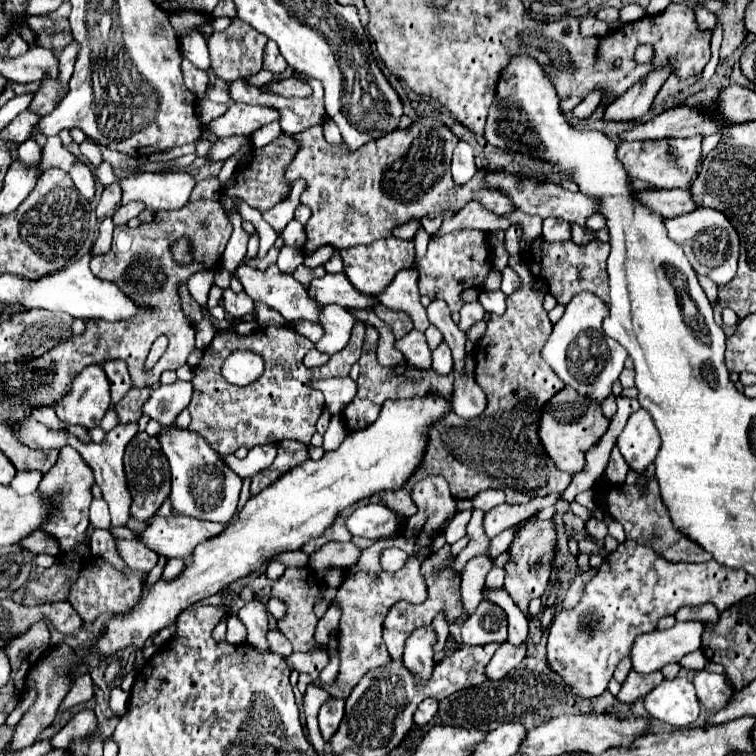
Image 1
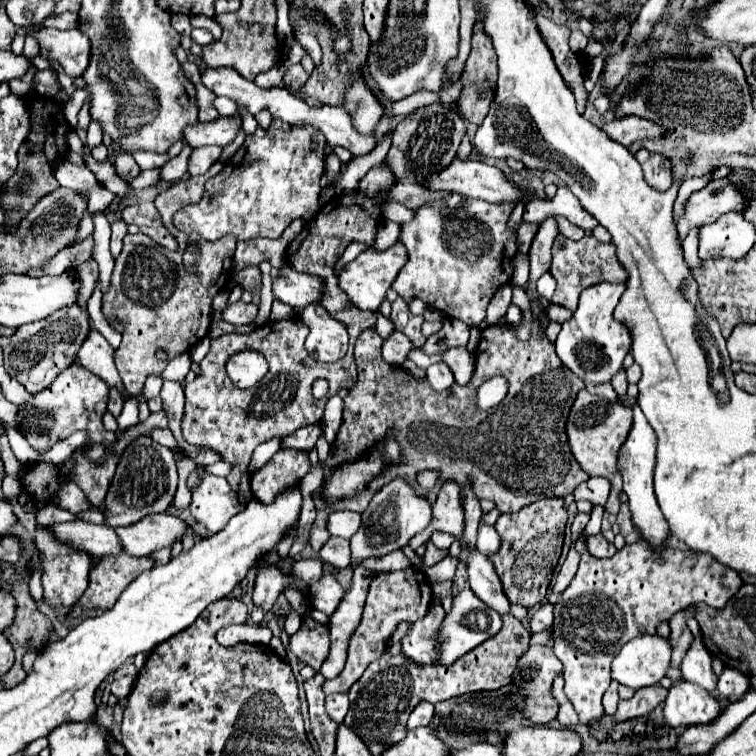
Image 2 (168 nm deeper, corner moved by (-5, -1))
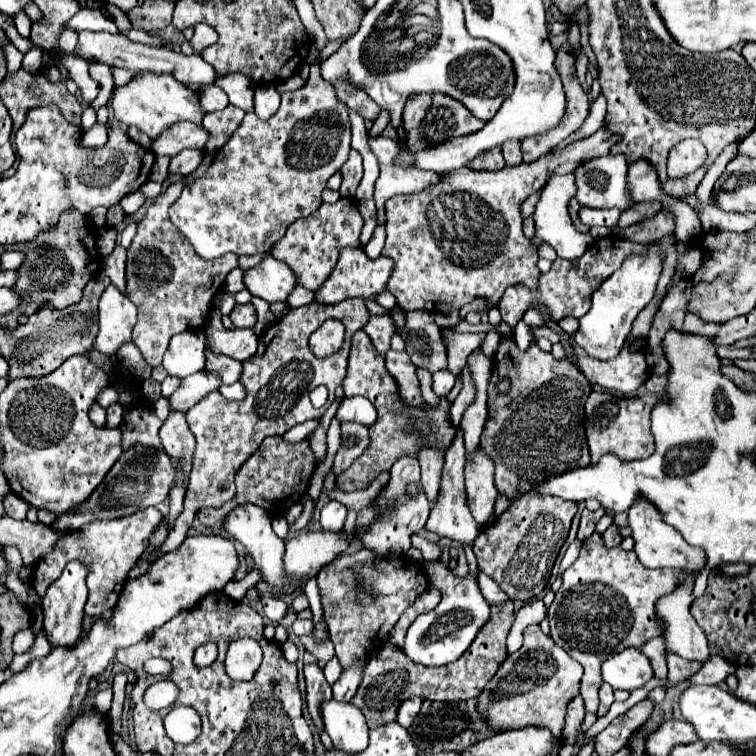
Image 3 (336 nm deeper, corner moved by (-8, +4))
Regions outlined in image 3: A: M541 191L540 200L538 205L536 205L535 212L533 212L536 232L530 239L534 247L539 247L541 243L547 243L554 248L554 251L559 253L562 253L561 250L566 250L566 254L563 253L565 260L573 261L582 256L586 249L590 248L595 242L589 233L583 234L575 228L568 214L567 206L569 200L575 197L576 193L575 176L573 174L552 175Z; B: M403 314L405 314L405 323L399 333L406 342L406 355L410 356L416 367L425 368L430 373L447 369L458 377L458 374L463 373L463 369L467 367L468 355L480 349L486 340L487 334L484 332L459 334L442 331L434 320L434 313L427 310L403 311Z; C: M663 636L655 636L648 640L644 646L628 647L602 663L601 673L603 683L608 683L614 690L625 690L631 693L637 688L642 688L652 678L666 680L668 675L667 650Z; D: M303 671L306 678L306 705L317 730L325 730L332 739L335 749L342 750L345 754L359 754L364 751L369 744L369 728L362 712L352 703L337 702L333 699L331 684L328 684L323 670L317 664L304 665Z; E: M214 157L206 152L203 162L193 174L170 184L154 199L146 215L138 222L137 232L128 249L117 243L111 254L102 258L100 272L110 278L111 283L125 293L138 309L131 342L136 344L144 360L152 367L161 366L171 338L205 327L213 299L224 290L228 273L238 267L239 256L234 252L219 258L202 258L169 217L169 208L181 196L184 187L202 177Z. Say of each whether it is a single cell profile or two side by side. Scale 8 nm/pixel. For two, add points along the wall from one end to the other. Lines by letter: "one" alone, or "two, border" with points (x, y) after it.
A: one
B: two, border (442, 331), (441, 336), (446, 348), (447, 368)
C: two, border (639, 647), (639, 650), (649, 660), (655, 676)
D: two, border (332, 699), (326, 701), (320, 707), (324, 729)
E: two, border (127, 249), (124, 265), (125, 292)

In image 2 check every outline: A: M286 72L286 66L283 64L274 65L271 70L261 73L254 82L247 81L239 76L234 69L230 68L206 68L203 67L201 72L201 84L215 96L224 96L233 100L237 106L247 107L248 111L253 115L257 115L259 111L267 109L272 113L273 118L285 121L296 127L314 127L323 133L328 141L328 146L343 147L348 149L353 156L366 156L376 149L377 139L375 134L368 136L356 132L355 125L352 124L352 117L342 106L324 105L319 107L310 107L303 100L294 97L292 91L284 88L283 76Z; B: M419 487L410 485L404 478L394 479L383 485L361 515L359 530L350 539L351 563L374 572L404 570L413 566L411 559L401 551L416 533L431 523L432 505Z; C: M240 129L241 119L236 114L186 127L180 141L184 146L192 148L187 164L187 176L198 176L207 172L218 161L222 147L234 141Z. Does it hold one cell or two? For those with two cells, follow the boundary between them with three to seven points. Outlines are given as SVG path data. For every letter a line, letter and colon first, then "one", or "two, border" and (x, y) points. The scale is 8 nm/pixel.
A: two, border (253, 82), (262, 88), (283, 88)
B: two, border (400, 550), (392, 550), (379, 557), (371, 556), (360, 564)
C: two, border (221, 148), (217, 144), (211, 144), (192, 149)

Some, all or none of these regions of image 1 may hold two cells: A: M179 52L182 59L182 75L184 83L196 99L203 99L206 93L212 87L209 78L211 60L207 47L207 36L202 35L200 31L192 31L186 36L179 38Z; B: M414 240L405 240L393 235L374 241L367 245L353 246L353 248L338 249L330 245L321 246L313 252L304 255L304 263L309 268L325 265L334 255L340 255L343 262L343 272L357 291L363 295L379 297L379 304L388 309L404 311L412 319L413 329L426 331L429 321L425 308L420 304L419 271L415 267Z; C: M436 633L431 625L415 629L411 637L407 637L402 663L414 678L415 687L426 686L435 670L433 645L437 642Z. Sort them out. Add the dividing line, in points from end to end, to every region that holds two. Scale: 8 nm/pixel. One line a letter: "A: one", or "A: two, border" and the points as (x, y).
A: two, border (183, 59), (189, 59), (198, 68), (209, 73)
B: two, border (413, 266), (400, 270), (379, 296)
C: one

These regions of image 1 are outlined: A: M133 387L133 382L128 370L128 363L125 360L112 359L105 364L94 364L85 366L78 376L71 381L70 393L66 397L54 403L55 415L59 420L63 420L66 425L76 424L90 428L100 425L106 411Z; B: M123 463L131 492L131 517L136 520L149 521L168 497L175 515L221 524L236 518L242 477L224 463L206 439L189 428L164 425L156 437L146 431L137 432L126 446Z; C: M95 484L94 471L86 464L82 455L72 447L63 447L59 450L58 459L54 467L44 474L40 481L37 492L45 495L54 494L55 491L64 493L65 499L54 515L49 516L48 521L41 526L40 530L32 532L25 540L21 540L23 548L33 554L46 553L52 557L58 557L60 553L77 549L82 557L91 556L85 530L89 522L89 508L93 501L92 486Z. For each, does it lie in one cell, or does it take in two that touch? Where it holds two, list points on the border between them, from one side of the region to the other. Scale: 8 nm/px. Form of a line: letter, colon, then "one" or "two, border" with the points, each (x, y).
A: two, border (103, 365), (102, 371), (109, 383), (110, 403), (112, 405)
B: two, border (156, 437), (169, 465), (169, 496)
C: two, border (41, 529), (47, 531), (57, 541), (61, 552)

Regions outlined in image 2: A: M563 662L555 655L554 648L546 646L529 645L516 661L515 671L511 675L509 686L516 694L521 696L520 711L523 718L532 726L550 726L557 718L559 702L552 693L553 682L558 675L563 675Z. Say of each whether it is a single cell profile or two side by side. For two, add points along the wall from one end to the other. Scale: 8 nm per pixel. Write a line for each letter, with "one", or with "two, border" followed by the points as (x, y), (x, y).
A: one

